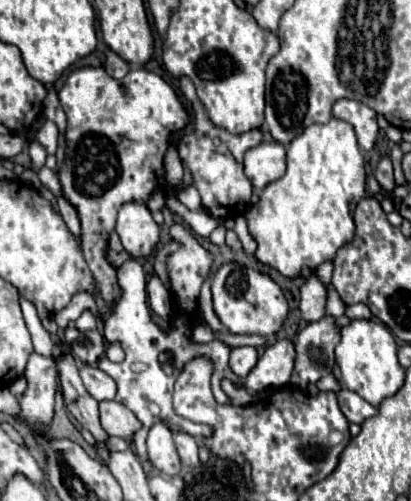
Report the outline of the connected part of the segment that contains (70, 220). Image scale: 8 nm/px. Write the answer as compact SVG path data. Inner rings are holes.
M58 198L58 206L60 206L60 212L62 212L62 218L64 218L66 226L78 238L80 236L80 222L78 222L78 214L76 214L74 206L70 206L70 202L66 202L64 198Z

